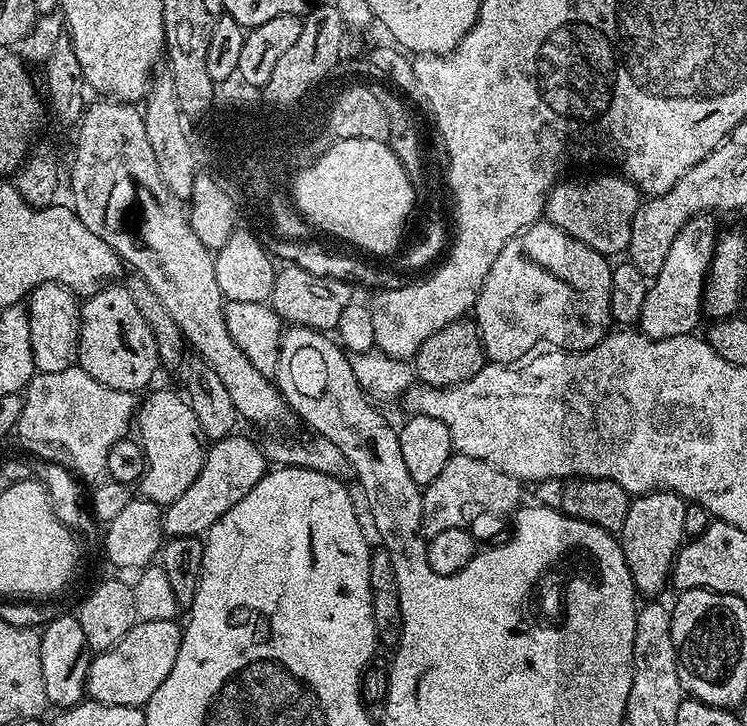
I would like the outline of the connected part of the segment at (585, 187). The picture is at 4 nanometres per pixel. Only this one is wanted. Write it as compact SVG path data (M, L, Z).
M619 174L592 176L589 180L561 179L544 202L544 216L547 223L558 226L566 234L586 242L603 256L611 257L612 252L623 253L630 242L630 226L634 214L642 203L642 193L631 180Z

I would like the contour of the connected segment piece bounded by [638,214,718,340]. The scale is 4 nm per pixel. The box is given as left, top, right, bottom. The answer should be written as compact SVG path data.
M701 214L688 220L678 237L674 238L662 268L653 277L646 301L642 304L638 328L644 335L655 340L691 335L696 330L696 324L702 320L704 284L718 239L713 218L713 215Z

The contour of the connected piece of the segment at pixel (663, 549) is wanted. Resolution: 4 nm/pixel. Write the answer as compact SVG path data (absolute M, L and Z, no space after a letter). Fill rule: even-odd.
M646 492L637 495L626 510L626 522L618 533L620 549L626 558L630 578L637 593L652 598L669 583L672 575L672 561L685 543L684 527L688 504L676 492Z

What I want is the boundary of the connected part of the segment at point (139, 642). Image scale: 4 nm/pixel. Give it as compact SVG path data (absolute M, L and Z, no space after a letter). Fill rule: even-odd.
M176 620L166 622L139 621L120 640L105 652L95 653L88 662L86 692L99 704L130 706L147 705L148 700L166 682L166 674L174 670L178 658L182 628Z

